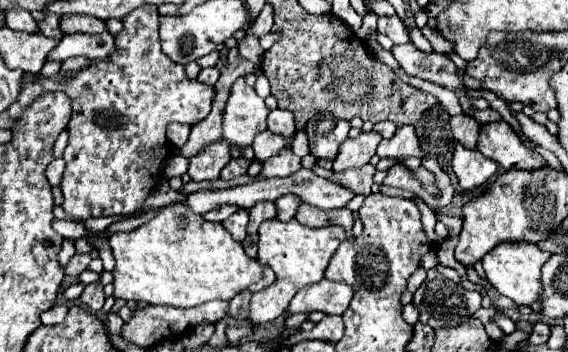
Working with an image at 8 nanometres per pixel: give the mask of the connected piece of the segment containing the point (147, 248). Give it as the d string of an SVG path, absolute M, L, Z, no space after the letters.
M182 202L162 208L150 222L128 234L112 234L110 248L116 258L114 268L114 298L148 302L152 306L168 304L176 308L194 308L210 300L226 300L230 302L236 294L250 290L258 292L274 284L274 272L260 264L256 258L250 258L244 252L244 246L232 238L230 232L220 222L206 222L202 216L194 216Z

